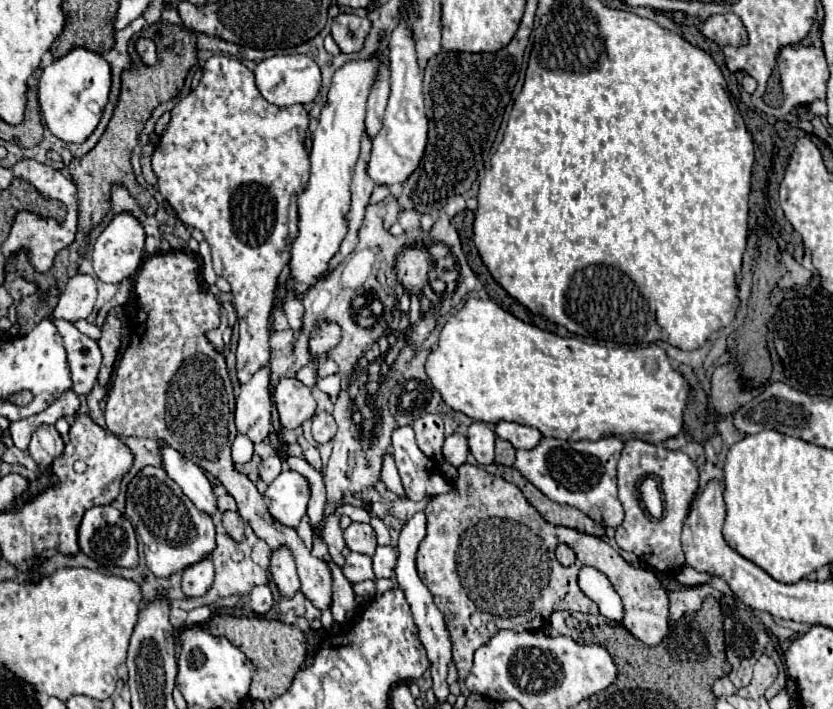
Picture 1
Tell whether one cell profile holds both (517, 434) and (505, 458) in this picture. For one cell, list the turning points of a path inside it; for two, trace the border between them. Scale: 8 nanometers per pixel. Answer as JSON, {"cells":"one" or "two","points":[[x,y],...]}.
{"cells":"two","points":[[497,438],[509,441],[517,450]]}

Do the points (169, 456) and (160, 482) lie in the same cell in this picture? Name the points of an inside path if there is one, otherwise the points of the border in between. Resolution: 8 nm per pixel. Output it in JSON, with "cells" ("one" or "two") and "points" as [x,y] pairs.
{"cells":"two","points":[[162,466],[168,477],[180,486],[182,493],[189,497],[201,512],[212,516]]}

